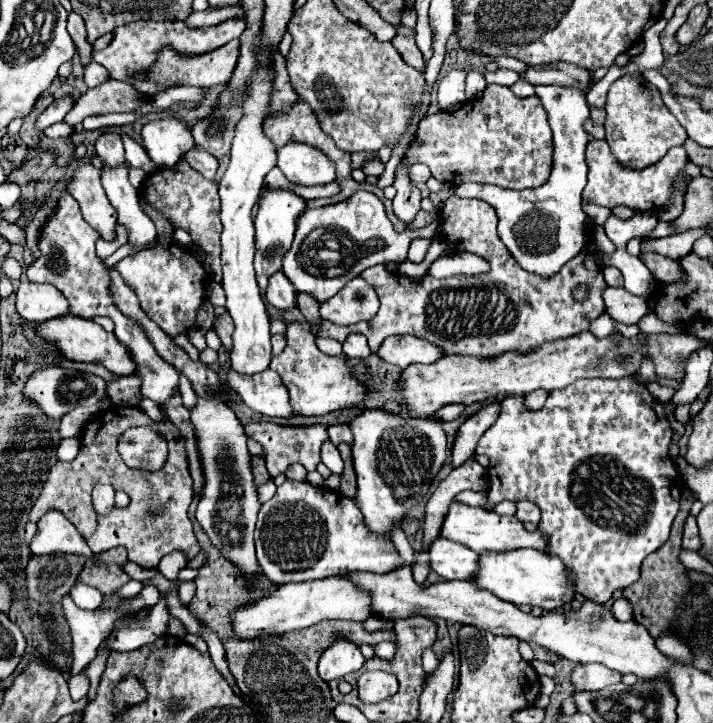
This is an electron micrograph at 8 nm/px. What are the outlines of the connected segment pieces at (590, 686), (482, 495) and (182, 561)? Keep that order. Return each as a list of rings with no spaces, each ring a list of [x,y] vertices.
[[[598,663],[580,664],[572,670],[570,682],[574,686],[572,692],[586,692],[586,690],[602,690],[606,686],[618,684],[622,676],[618,672],[612,672],[606,666],[600,666]]]
[[[460,492],[454,502],[464,502],[466,506],[484,506],[486,504],[486,492]]]
[[[172,552],[172,554],[168,554],[160,560],[158,569],[160,573],[173,582],[180,582],[180,578],[178,578],[178,572],[182,570],[182,568],[186,568],[186,556],[182,554],[182,552]]]

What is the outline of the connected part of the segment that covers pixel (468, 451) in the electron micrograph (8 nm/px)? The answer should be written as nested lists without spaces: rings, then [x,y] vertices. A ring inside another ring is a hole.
[[[488,404],[484,408],[480,408],[476,414],[472,414],[456,432],[456,440],[452,446],[452,468],[462,466],[468,458],[474,456],[474,448],[478,444],[478,440],[482,438],[482,434],[496,422],[496,414],[500,414],[500,406]]]

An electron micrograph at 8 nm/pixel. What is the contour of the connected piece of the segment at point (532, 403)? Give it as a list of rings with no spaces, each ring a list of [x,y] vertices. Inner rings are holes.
[[[536,390],[536,392],[532,392],[532,394],[526,394],[524,400],[526,400],[526,406],[528,406],[530,410],[540,410],[540,408],[544,406],[546,398],[548,398],[548,392]]]

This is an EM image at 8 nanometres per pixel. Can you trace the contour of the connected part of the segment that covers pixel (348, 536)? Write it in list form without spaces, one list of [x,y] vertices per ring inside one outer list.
[[[286,480],[274,498],[258,512],[256,558],[272,582],[304,582],[332,578],[350,572],[392,572],[406,562],[400,558],[392,540],[372,534],[364,526],[358,506],[340,492],[314,488],[308,482]]]

